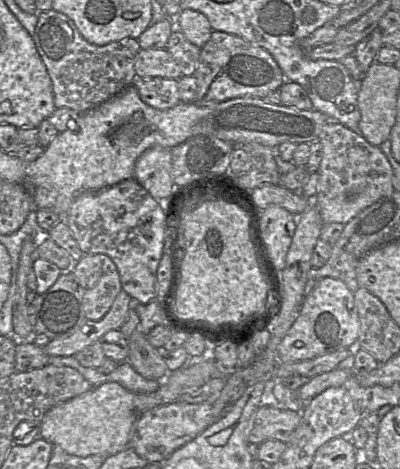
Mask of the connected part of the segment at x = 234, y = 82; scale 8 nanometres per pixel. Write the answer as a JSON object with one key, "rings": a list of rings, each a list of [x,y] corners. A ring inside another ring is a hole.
{"rings":[[[213,30],[201,48],[193,75],[198,85],[198,95],[193,103],[197,105],[246,96],[265,98],[273,91],[280,93],[279,88],[285,82],[281,68],[267,50],[239,36],[217,30]]]}

